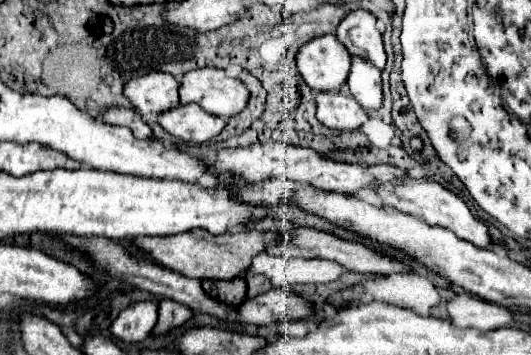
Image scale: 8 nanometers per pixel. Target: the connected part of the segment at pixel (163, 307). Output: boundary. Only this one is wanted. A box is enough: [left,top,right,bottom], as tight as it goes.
[152,300,192,336]

